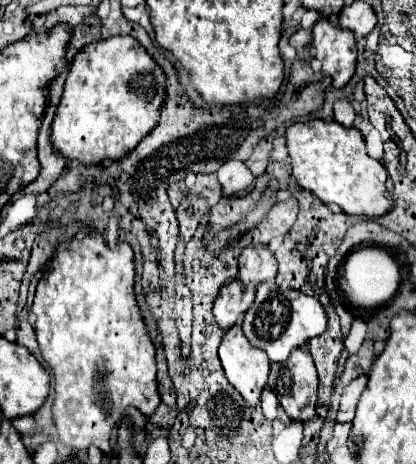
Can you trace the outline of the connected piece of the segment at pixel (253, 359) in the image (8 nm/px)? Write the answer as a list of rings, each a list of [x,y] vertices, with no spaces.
[[[236,325],[232,331],[226,331],[218,355],[230,385],[236,387],[248,407],[256,407],[270,373],[270,363],[264,351],[252,347],[240,325]]]

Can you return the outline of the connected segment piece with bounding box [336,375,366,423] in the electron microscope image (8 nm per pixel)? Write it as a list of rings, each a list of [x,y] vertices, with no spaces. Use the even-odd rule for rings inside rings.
[[[360,375],[360,377],[356,377],[354,381],[350,381],[346,385],[346,389],[342,393],[338,417],[336,417],[338,423],[350,423],[354,419],[354,411],[356,411],[356,405],[358,405],[360,395],[364,391],[364,385],[366,385],[366,375]]]

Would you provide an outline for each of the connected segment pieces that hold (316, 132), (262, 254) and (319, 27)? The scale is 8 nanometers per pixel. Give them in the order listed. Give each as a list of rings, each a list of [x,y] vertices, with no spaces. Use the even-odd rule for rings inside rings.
[[[314,119],[290,125],[286,141],[292,159],[292,177],[322,203],[336,203],[344,213],[364,217],[382,217],[392,209],[392,201],[386,195],[388,173],[380,161],[368,157],[364,137],[358,129],[346,129],[336,121]]]
[[[256,245],[246,247],[240,253],[240,275],[238,279],[244,285],[260,285],[264,281],[272,281],[278,275],[278,263],[274,255],[268,251],[268,247]]]
[[[320,19],[312,29],[314,57],[322,63],[322,73],[332,77],[332,87],[344,87],[356,69],[356,41],[350,31],[332,27]]]

